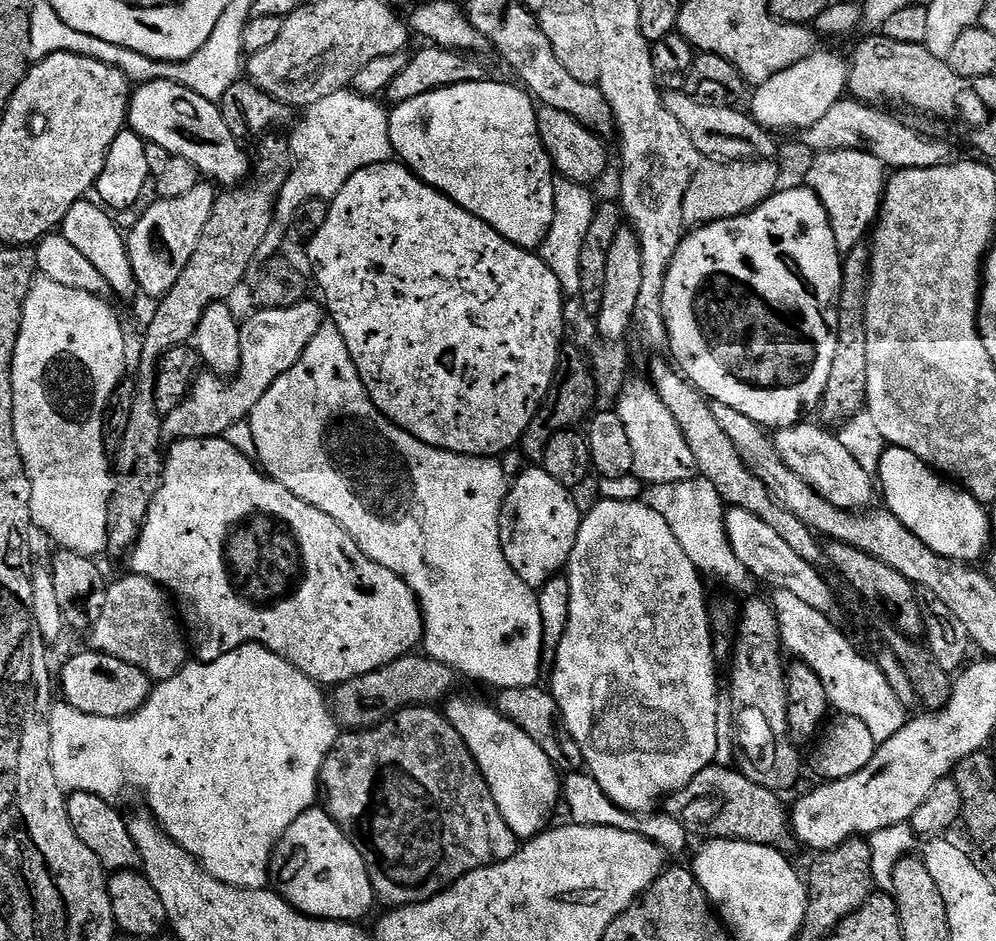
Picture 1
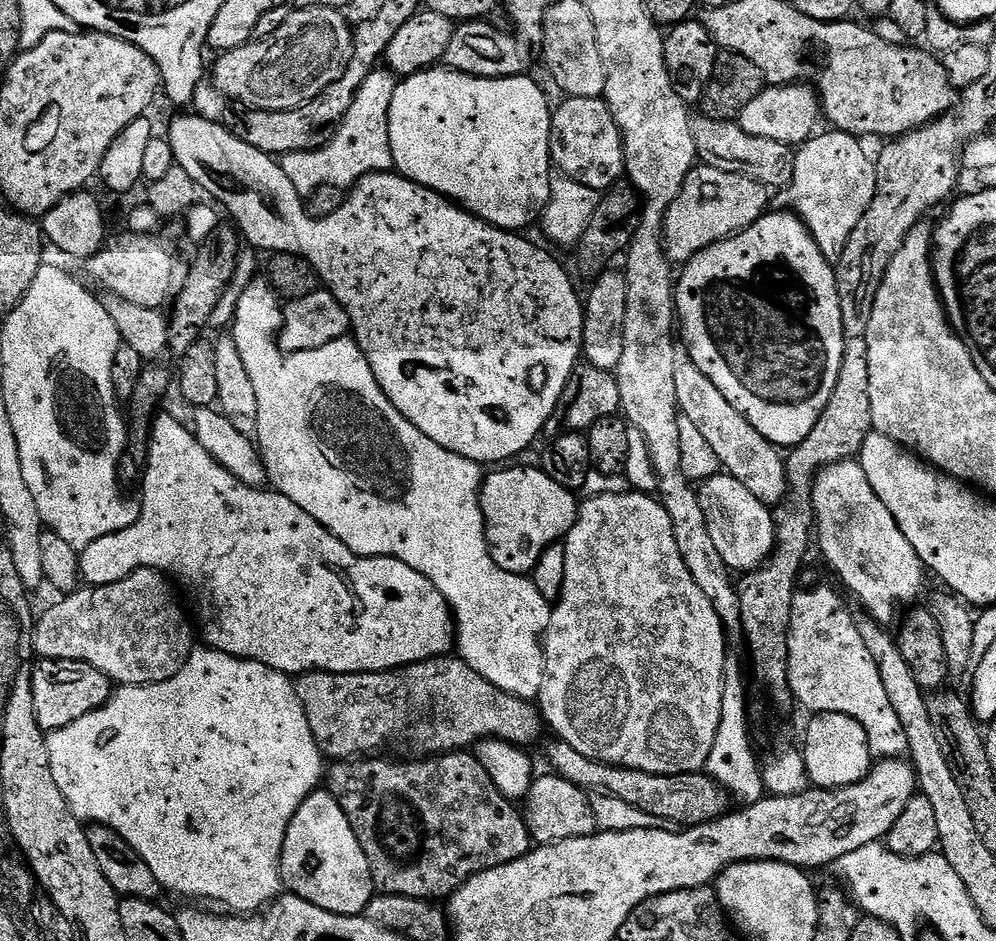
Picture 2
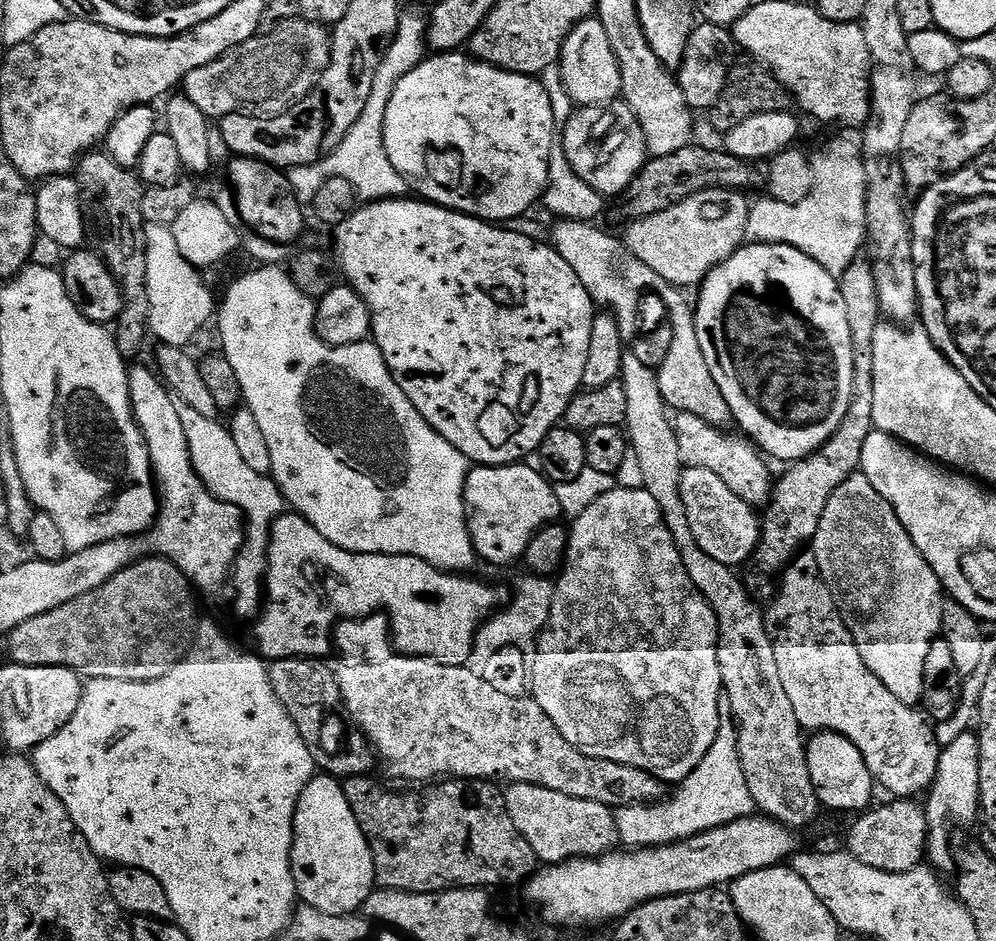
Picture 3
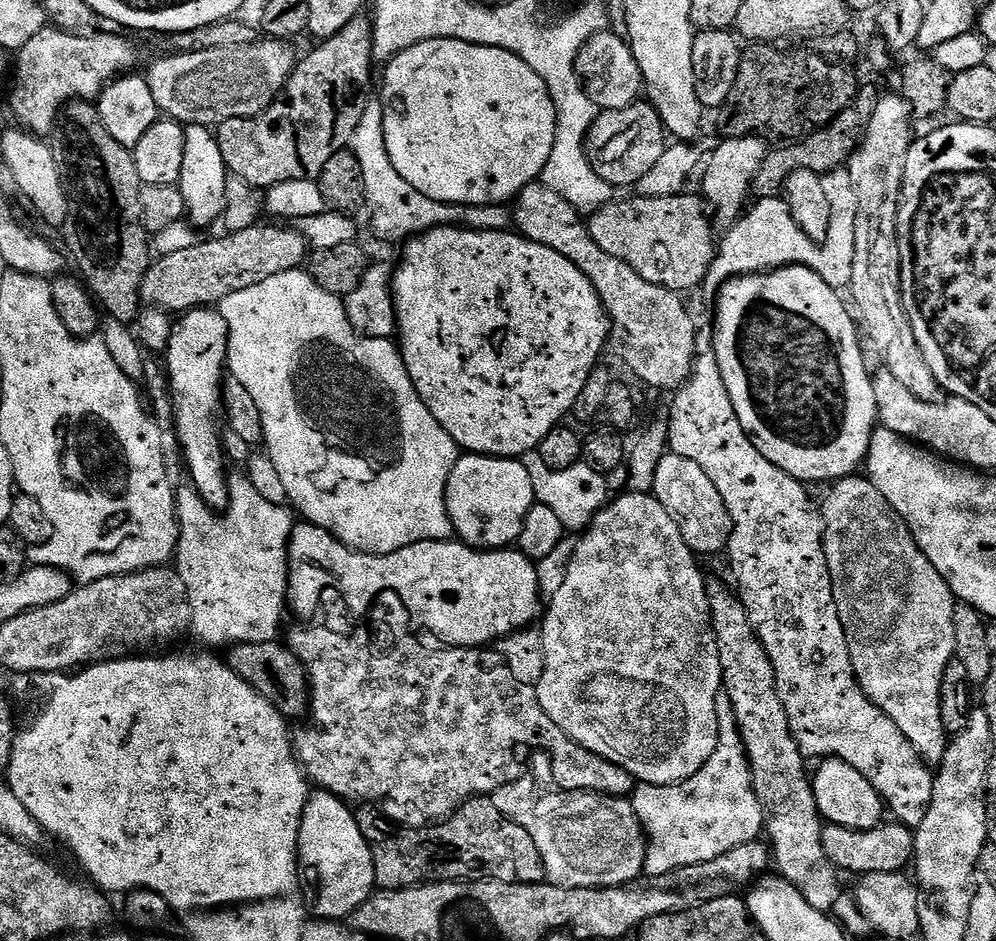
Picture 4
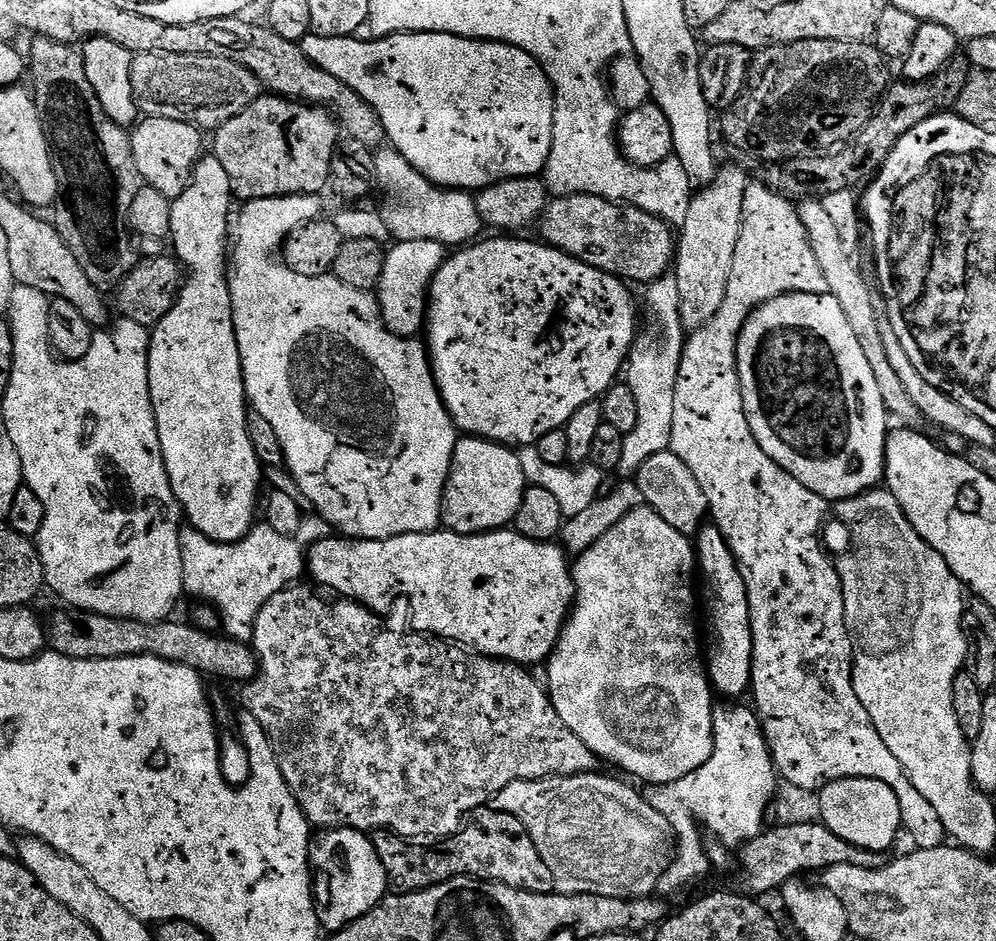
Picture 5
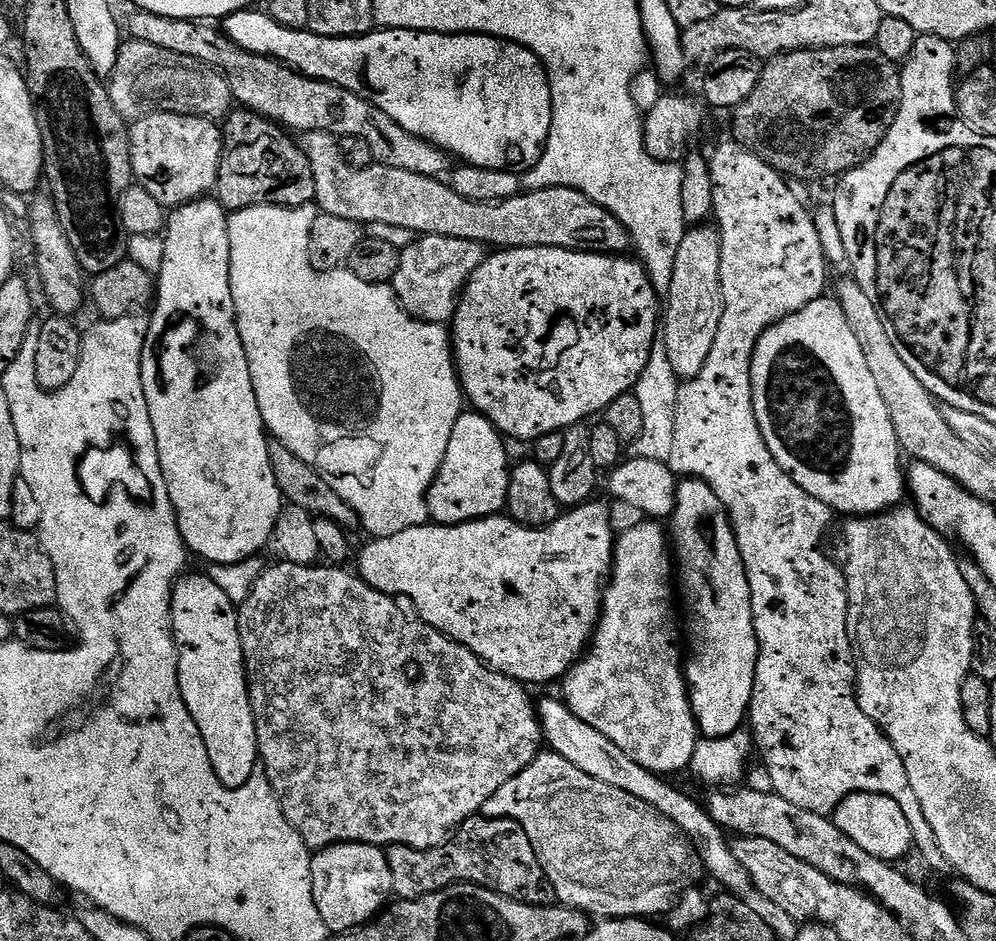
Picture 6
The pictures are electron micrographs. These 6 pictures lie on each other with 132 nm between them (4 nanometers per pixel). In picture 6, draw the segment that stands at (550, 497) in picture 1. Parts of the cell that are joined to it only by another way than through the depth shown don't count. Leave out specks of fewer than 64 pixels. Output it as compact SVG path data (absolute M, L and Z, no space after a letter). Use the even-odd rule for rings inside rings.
M461 411L446 458L428 491L428 519L433 524L465 524L499 516L507 509L512 468L503 446L504 436L478 411Z

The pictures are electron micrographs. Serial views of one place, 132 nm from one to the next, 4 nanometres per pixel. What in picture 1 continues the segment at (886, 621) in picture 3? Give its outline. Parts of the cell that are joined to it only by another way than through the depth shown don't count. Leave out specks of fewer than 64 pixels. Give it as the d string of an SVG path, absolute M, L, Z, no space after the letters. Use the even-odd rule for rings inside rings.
M801 422L775 433L774 443L782 462L786 462L786 466L790 466L790 470L794 470L794 474L798 474L798 478L807 482L815 492L822 494L826 502L834 502L834 506L849 510L867 509L871 505L868 503L872 500L872 488L874 492L873 477L854 462L854 454L842 446L839 435L832 433L831 436L828 433L831 431L819 423L808 423Z

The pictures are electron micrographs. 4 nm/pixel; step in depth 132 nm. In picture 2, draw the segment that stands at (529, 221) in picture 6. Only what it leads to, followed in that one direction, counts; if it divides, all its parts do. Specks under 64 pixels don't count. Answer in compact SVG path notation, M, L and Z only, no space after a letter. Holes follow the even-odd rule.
M701 163L693 168L678 194L675 202L668 207L664 219L664 253L673 265L683 266L693 260L702 250L723 240L729 240L758 222L769 211L769 189L754 178L746 178L737 172L718 170Z

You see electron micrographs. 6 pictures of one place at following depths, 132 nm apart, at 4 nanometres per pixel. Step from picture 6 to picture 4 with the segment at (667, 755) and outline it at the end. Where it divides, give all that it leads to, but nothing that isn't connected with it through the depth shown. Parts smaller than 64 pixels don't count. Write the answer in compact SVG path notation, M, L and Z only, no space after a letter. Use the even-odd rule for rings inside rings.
M625 491L606 503L593 517L583 535L577 539L574 558L566 570L566 579L547 601L546 611L542 616L544 669L542 678L534 685L542 710L550 714L554 726L562 729L571 740L622 766L642 784L680 784L686 778L698 774L698 770L702 770L702 766L718 746L718 710L714 710L714 702L722 690L722 666L718 658L716 635L712 629L706 576L700 573L696 560L698 561L697 553L692 552L690 546L686 546L674 518L670 518L670 514L662 510L662 502L646 492Z

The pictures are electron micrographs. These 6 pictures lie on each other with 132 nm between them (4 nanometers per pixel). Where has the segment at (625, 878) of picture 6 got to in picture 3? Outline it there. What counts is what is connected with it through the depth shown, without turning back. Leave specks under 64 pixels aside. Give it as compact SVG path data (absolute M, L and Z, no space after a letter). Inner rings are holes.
M513 783L507 785L504 801L510 822L514 822L514 826L518 826L518 834L534 846L534 854L541 865L555 866L565 864L567 860L606 856L620 844L615 811L602 806L602 802L570 798L570 794L546 790L546 786Z

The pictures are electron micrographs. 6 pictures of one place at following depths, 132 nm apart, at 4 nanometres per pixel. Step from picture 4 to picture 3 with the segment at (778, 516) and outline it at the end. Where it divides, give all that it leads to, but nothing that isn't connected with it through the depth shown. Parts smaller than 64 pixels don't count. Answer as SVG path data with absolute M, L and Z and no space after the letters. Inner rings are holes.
M681 412L675 417L678 450L682 454L685 465L689 468L710 470L734 490L744 501L753 506L767 505L774 487L774 476L768 473L764 465L765 457L761 455L755 444L747 439L735 440L723 428L716 428L710 422L698 418L689 412ZM810 550L799 553L796 559L784 569L778 583L780 583L780 593L777 594L776 601L769 608L766 608L766 623L770 638L774 642L774 658L778 662L778 675L781 676L782 687L786 689L786 695L788 695L791 704L794 706L794 714L798 714L800 727L808 734L837 732L846 738L850 738L850 742L854 742L854 746L858 746L858 750L862 750L862 758L866 758L866 766L870 770L873 781L879 787L881 784L886 791L892 792L888 794L893 797L916 798L919 797L919 792L921 794L927 793L935 782L941 753L941 747L935 740L934 727L915 707L904 704L898 698L894 698L894 694L890 694L890 690L886 690L886 686L882 686L882 682L878 682L878 678L874 678L874 674L870 674L870 670L862 662L862 654L858 654L858 646L854 646L854 638L850 634L850 630L846 630L844 619L842 619L839 610L836 608L836 603L826 586L826 582L820 577L816 555Z

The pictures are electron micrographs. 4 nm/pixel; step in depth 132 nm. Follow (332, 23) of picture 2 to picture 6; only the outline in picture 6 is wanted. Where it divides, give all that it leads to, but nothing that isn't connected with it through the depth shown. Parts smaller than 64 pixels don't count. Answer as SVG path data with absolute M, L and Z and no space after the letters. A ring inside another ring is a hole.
M129 39L121 43L118 62L112 75L107 77L108 97L126 122L135 122L155 112L205 116L219 121L233 111L232 91L221 72L209 64L186 58L186 54L173 54L162 46L150 46L150 42Z

